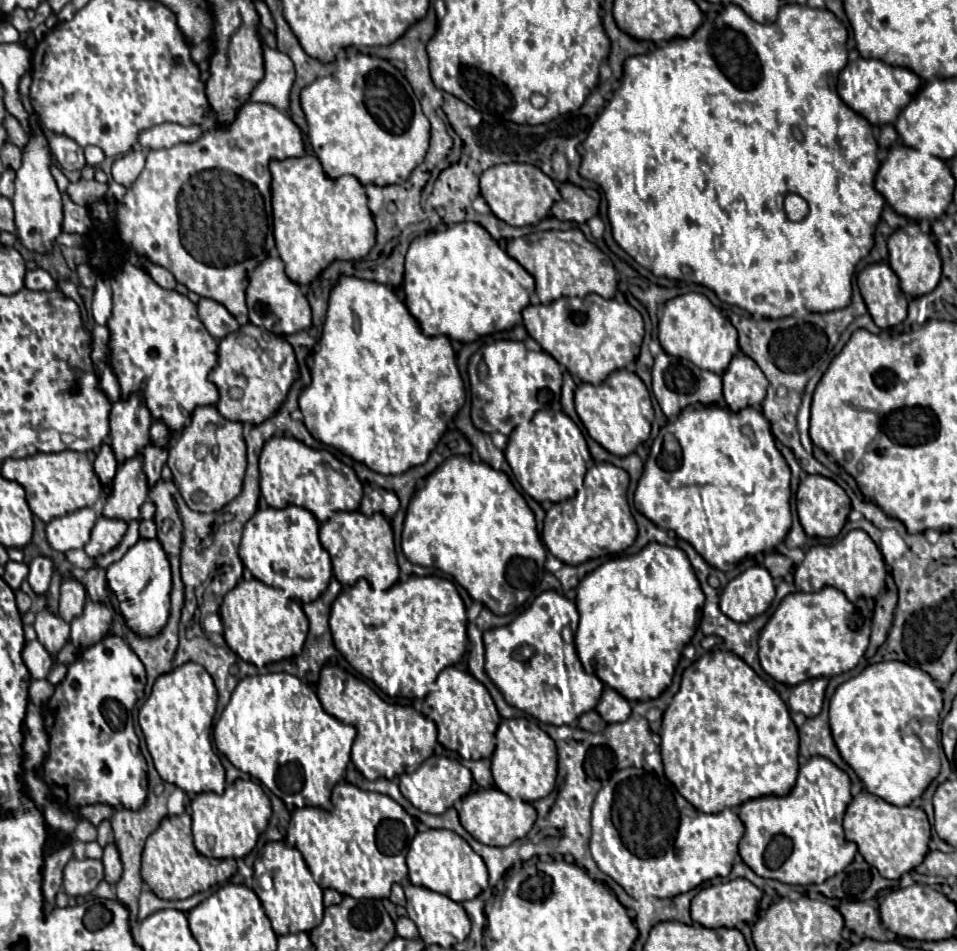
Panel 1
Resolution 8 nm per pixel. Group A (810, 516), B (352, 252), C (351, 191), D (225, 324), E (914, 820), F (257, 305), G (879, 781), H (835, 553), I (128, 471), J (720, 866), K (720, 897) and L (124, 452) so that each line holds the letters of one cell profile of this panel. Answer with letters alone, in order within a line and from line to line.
A
B C
D
E
F
G
H
I
J
K
L

